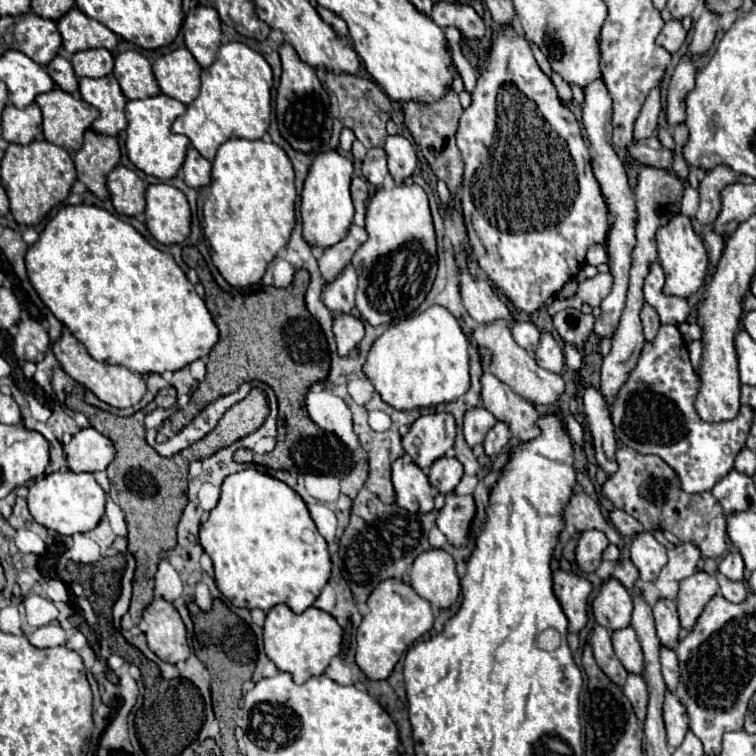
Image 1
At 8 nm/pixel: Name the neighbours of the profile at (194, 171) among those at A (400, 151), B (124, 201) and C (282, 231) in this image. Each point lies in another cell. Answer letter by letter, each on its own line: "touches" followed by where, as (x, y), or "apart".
A: apart
B: apart
C: touches (210, 175)

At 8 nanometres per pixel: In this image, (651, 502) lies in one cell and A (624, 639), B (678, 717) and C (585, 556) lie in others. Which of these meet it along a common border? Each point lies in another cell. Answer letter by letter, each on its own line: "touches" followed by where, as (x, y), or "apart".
A: apart
B: apart
C: apart

